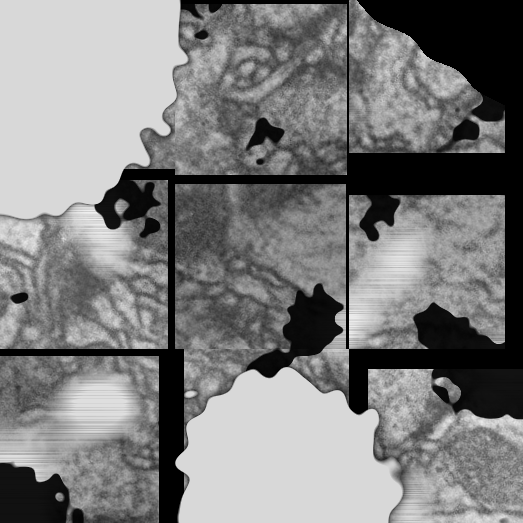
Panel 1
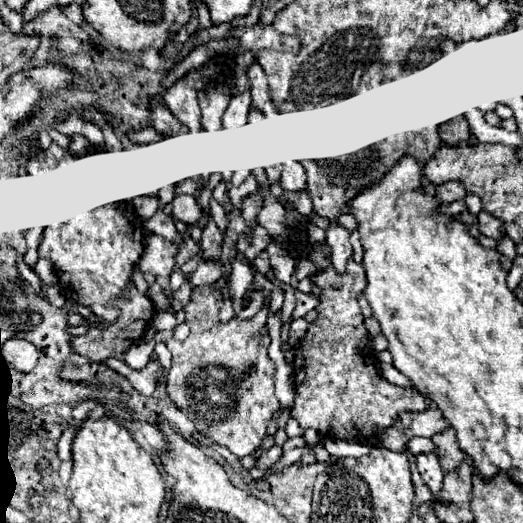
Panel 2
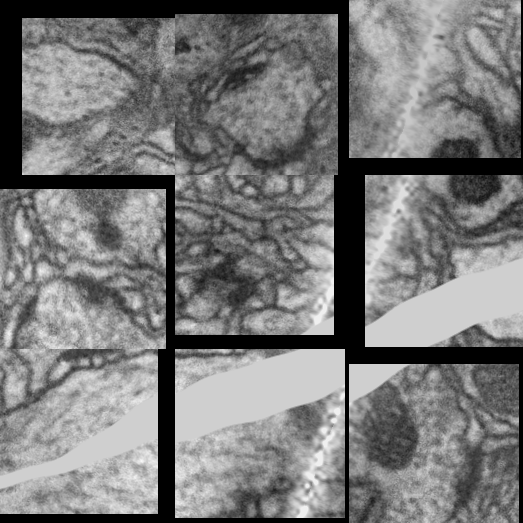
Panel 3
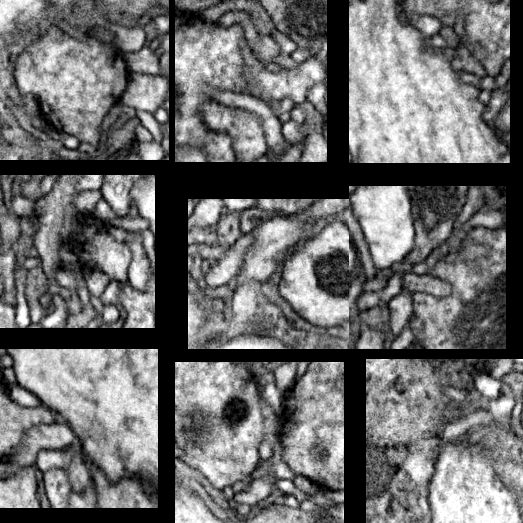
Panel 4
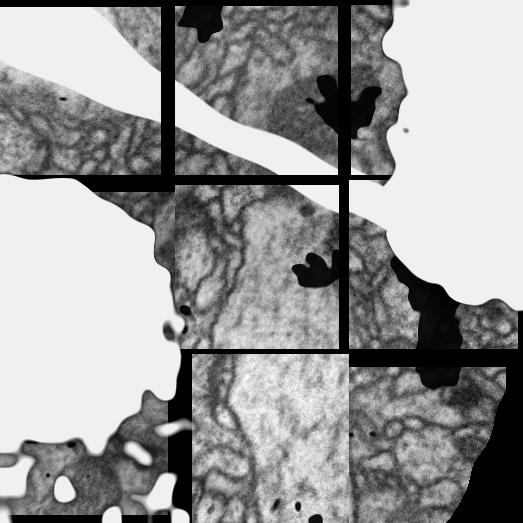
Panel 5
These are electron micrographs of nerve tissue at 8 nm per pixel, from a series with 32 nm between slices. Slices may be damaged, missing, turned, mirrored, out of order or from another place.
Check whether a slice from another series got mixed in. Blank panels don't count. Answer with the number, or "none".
none

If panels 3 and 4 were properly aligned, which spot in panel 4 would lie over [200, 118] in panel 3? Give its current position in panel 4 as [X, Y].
[95, 147]

